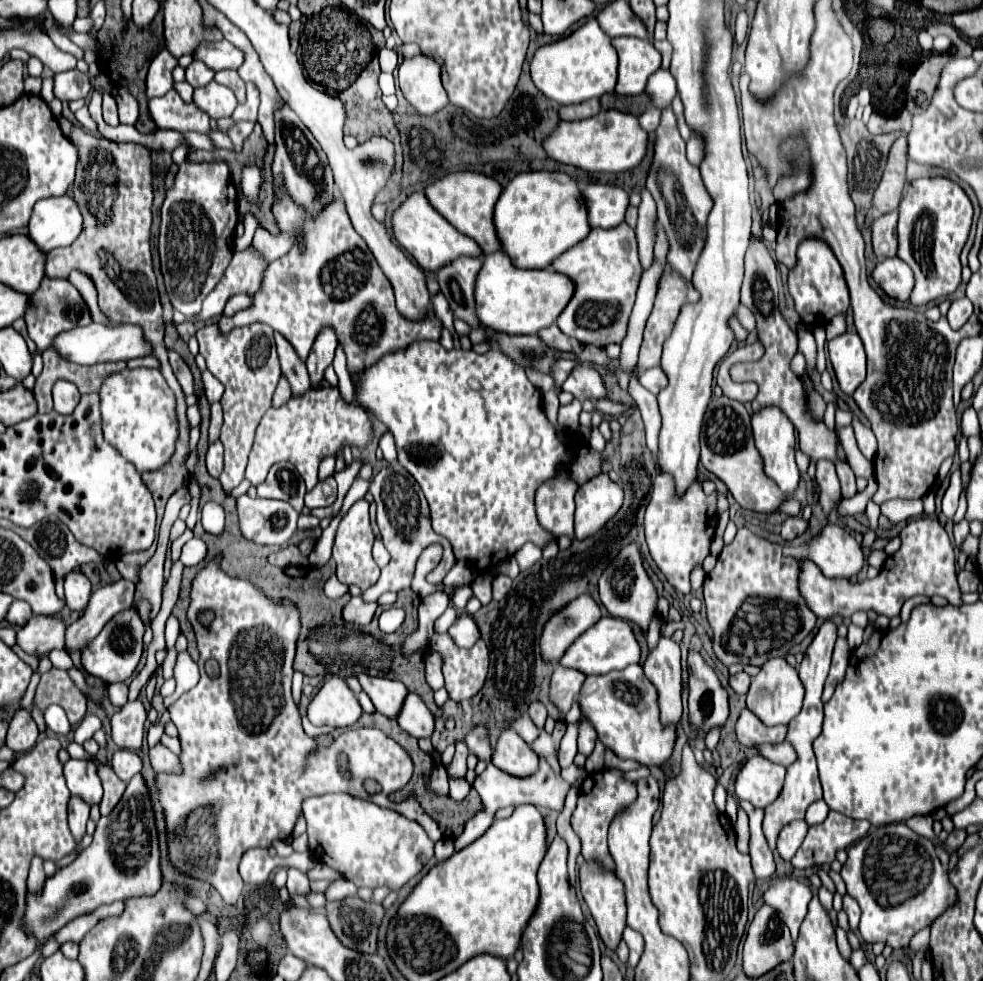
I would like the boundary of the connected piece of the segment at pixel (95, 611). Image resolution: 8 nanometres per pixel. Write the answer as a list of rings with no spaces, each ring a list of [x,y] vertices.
[[[122,578],[120,582],[100,586],[96,592],[92,592],[86,610],[66,630],[66,652],[86,650],[90,640],[98,636],[104,624],[122,608],[128,608],[134,602],[134,588],[136,586],[132,582]]]

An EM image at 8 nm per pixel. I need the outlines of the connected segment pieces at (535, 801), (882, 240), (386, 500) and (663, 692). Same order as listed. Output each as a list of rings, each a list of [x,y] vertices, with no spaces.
[[[540,756],[540,766],[538,766],[538,772],[534,772],[534,776],[528,776],[528,778],[518,778],[518,776],[510,776],[498,768],[494,768],[494,764],[488,764],[488,768],[476,778],[474,782],[474,788],[478,790],[482,802],[484,802],[484,812],[472,816],[468,822],[466,822],[466,828],[462,832],[462,836],[458,836],[454,840],[454,848],[456,852],[466,848],[468,844],[472,844],[474,840],[478,840],[488,828],[490,824],[494,822],[494,812],[498,808],[506,808],[506,806],[520,806],[520,804],[532,804],[532,806],[538,806],[538,808],[550,808],[550,810],[556,810],[556,812],[562,812],[564,808],[564,800],[566,800],[566,794],[570,790],[570,784],[564,782],[564,778],[552,770],[552,766],[548,764],[548,760],[544,756]]]
[[[890,212],[890,214],[884,214],[874,220],[872,246],[874,246],[874,254],[878,260],[886,260],[890,256],[896,256],[896,252],[898,252],[896,224],[898,224],[898,212]]]
[[[396,462],[392,466],[382,468],[370,480],[370,492],[374,496],[374,502],[378,504],[378,528],[380,528],[380,536],[382,536],[382,542],[384,542],[384,546],[390,552],[392,558],[390,558],[390,564],[382,568],[380,580],[362,594],[364,600],[372,602],[372,600],[378,600],[388,590],[400,592],[404,588],[410,588],[412,578],[414,578],[414,570],[416,570],[416,560],[422,554],[422,550],[428,548],[430,544],[440,544],[444,548],[444,554],[442,554],[440,564],[426,576],[426,582],[430,582],[430,584],[442,584],[444,576],[454,566],[456,558],[452,554],[450,542],[444,536],[438,536],[432,530],[428,502],[426,502],[426,498],[422,494],[422,488],[418,486],[418,482],[410,476],[410,472],[402,464]]]
[[[660,636],[658,646],[650,650],[644,672],[648,680],[658,690],[658,704],[660,704],[660,718],[664,724],[680,722],[682,718],[682,700],[680,700],[680,648],[672,638]]]

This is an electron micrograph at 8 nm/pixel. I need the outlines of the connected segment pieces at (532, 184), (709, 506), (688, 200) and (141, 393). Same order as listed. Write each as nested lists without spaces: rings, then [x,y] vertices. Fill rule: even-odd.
[[[524,172],[502,190],[494,208],[498,238],[518,268],[548,268],[560,254],[590,234],[584,196],[578,182],[558,172]]]
[[[662,472],[654,480],[644,526],[650,554],[666,576],[666,580],[674,586],[678,594],[690,594],[690,572],[708,556],[708,548],[714,536],[716,494],[706,496],[702,490],[702,480],[694,480],[694,484],[686,488],[684,496],[678,496],[678,500],[674,500],[674,478]]]
[[[670,108],[662,112],[662,122],[656,130],[654,162],[646,180],[646,188],[650,190],[650,194],[658,204],[658,220],[662,224],[662,230],[668,236],[670,266],[686,280],[692,280],[698,256],[702,254],[702,246],[706,240],[706,216],[710,214],[714,200],[710,200],[710,194],[702,184],[700,168],[692,166],[686,158],[686,142],[678,134],[676,116]],[[678,176],[680,176],[680,182],[678,182]]]
[[[126,368],[122,372],[112,372],[106,376],[102,388],[100,388],[100,414],[102,414],[102,432],[106,436],[108,444],[114,444],[114,448],[136,466],[138,474],[154,472],[164,468],[170,462],[170,456],[174,456],[174,448],[178,442],[178,416],[176,416],[176,396],[170,392],[170,386],[166,384],[162,372],[158,368]]]

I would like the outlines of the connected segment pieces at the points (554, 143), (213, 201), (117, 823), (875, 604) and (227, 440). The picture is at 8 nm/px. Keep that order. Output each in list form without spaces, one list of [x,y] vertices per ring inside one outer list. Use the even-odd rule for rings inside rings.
[[[604,110],[588,120],[562,120],[556,132],[544,140],[544,148],[550,158],[562,164],[572,164],[586,172],[626,172],[644,160],[648,148],[648,132],[640,128],[636,116],[618,110]]]
[[[184,160],[178,170],[176,184],[166,192],[162,204],[162,224],[160,224],[160,262],[166,282],[166,290],[174,310],[182,312],[188,320],[198,316],[204,298],[222,280],[232,254],[234,254],[234,228],[238,224],[238,190],[232,184],[230,168],[224,160],[192,164]]]
[[[134,776],[128,782],[128,788],[122,796],[122,800],[118,802],[118,806],[108,814],[102,816],[96,832],[94,832],[94,842],[84,848],[70,866],[56,870],[54,878],[46,878],[44,890],[40,896],[26,896],[28,908],[26,908],[26,926],[34,932],[34,936],[38,940],[58,932],[60,928],[64,928],[70,920],[88,914],[92,910],[96,910],[102,904],[112,904],[116,900],[126,900],[130,896],[142,896],[142,894],[156,894],[158,888],[162,886],[162,870],[160,870],[160,842],[158,842],[158,828],[156,828],[156,818],[154,818],[154,808],[150,802],[150,790],[146,786],[144,776]]]
[[[936,518],[912,520],[900,532],[900,540],[902,540],[900,550],[886,558],[886,564],[882,566],[880,574],[874,580],[864,580],[864,582],[852,582],[842,578],[830,580],[822,576],[822,572],[816,568],[814,562],[802,560],[798,590],[802,592],[802,598],[806,600],[806,604],[810,604],[810,610],[818,618],[852,616],[856,610],[876,610],[878,614],[886,614],[888,618],[892,618],[900,614],[904,600],[916,594],[944,596],[954,606],[962,604],[960,590],[956,584],[954,548],[946,530],[938,524],[938,520]]]
[[[208,324],[196,332],[200,354],[206,358],[208,370],[226,388],[220,400],[224,408],[224,426],[220,440],[226,452],[224,452],[224,472],[218,478],[226,492],[230,492],[244,480],[246,460],[254,444],[256,428],[264,412],[272,406],[272,394],[280,378],[280,364],[272,334],[274,330],[266,324],[250,324],[234,328],[230,334],[220,334],[216,324]]]

